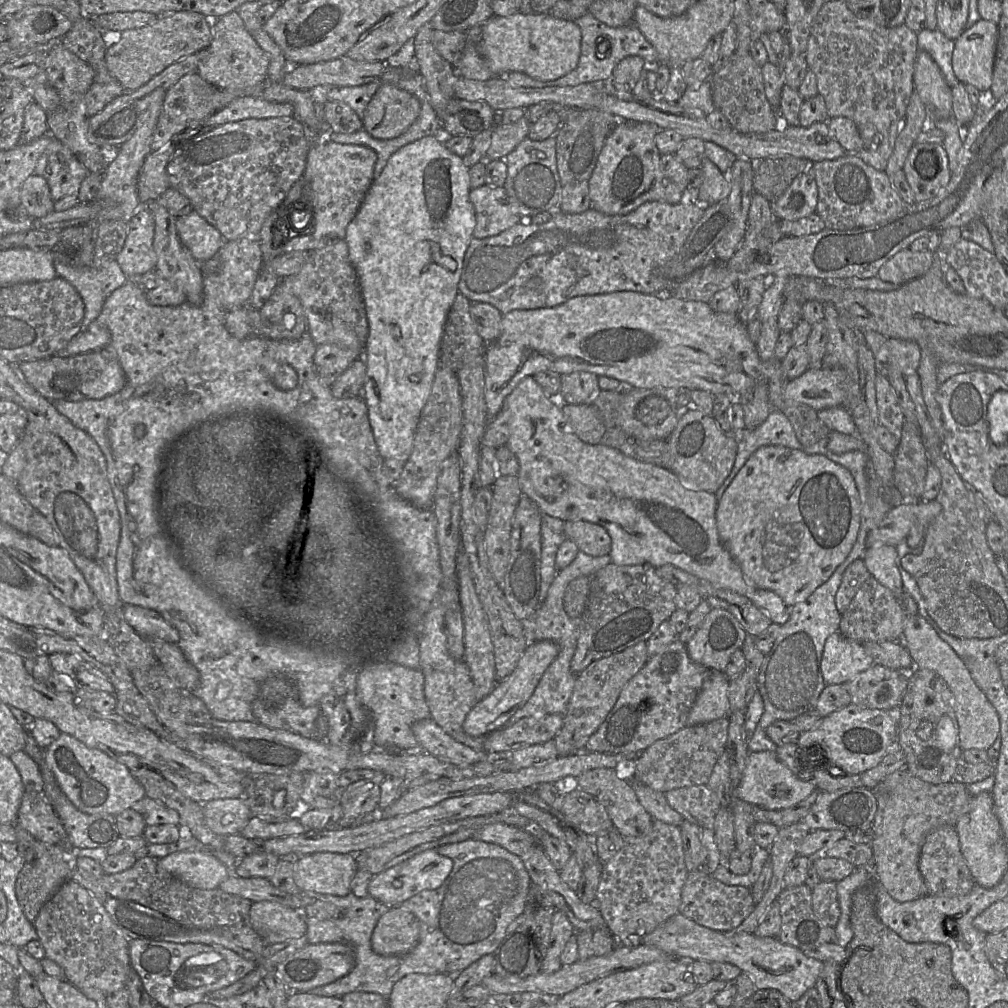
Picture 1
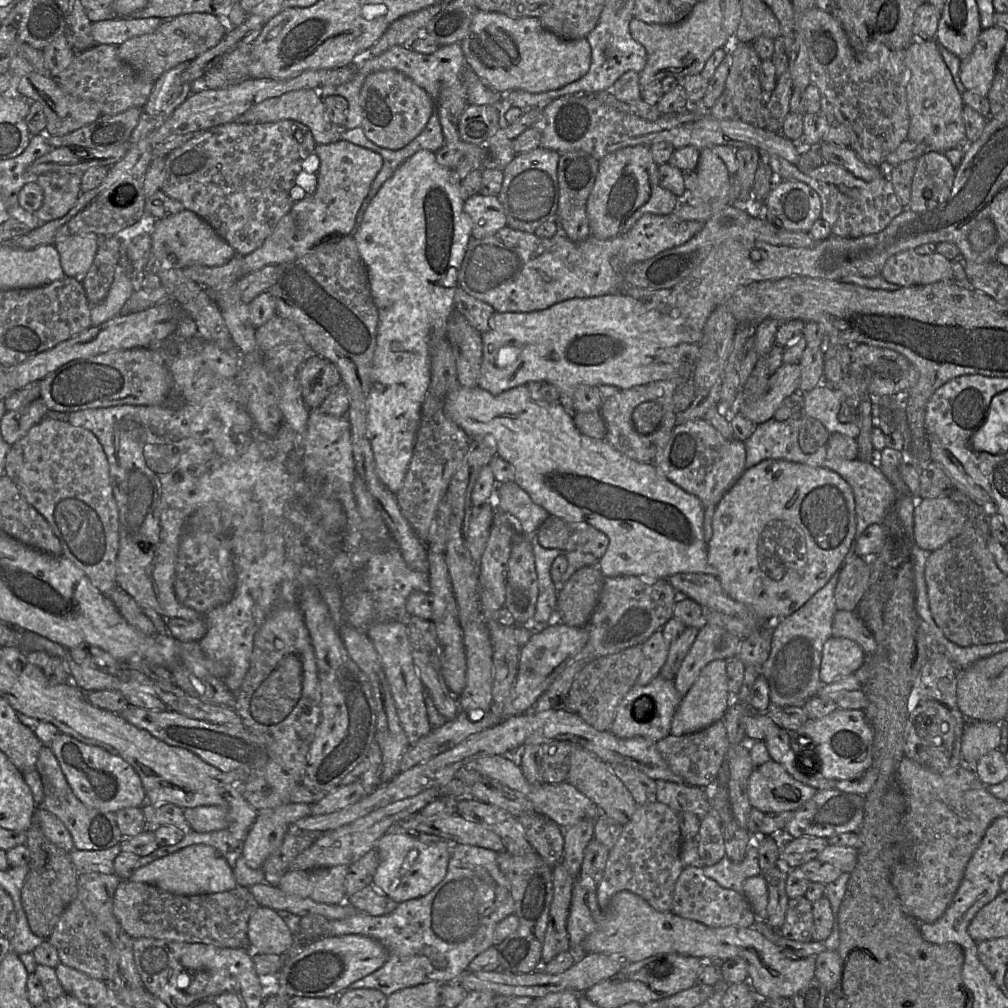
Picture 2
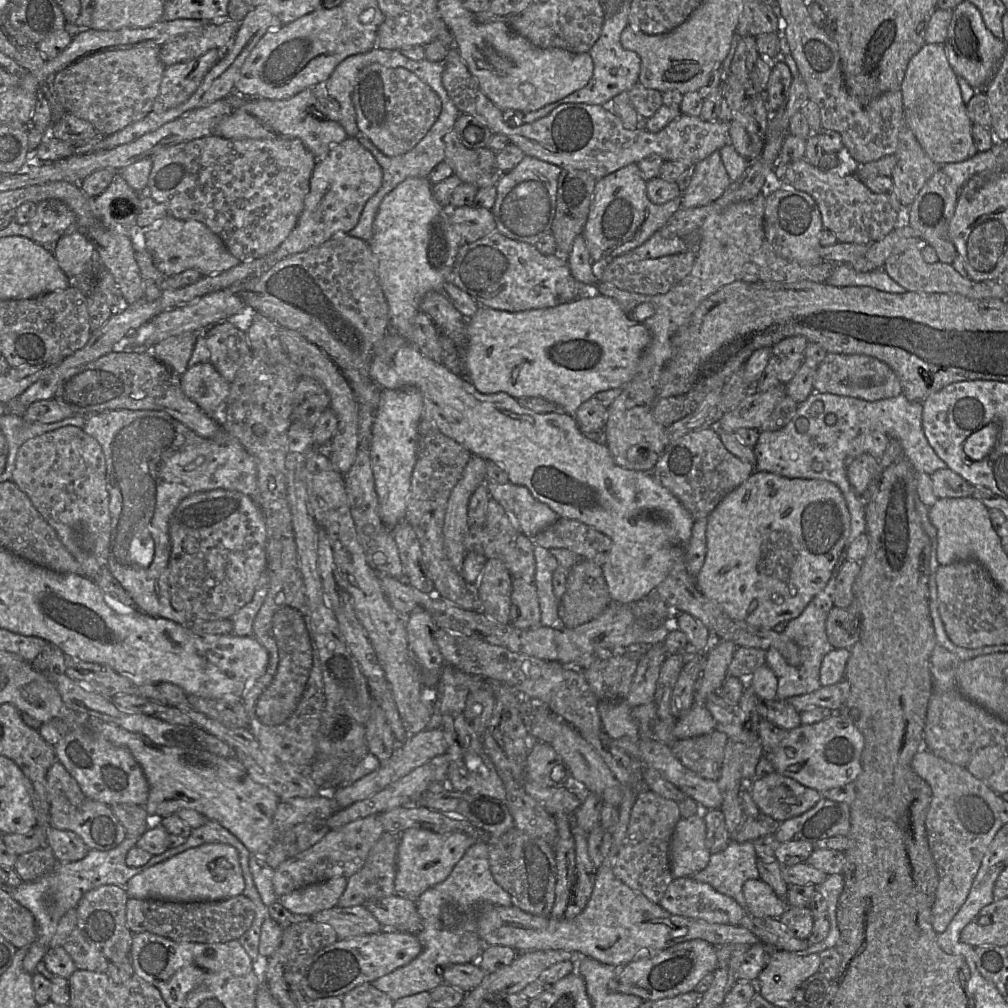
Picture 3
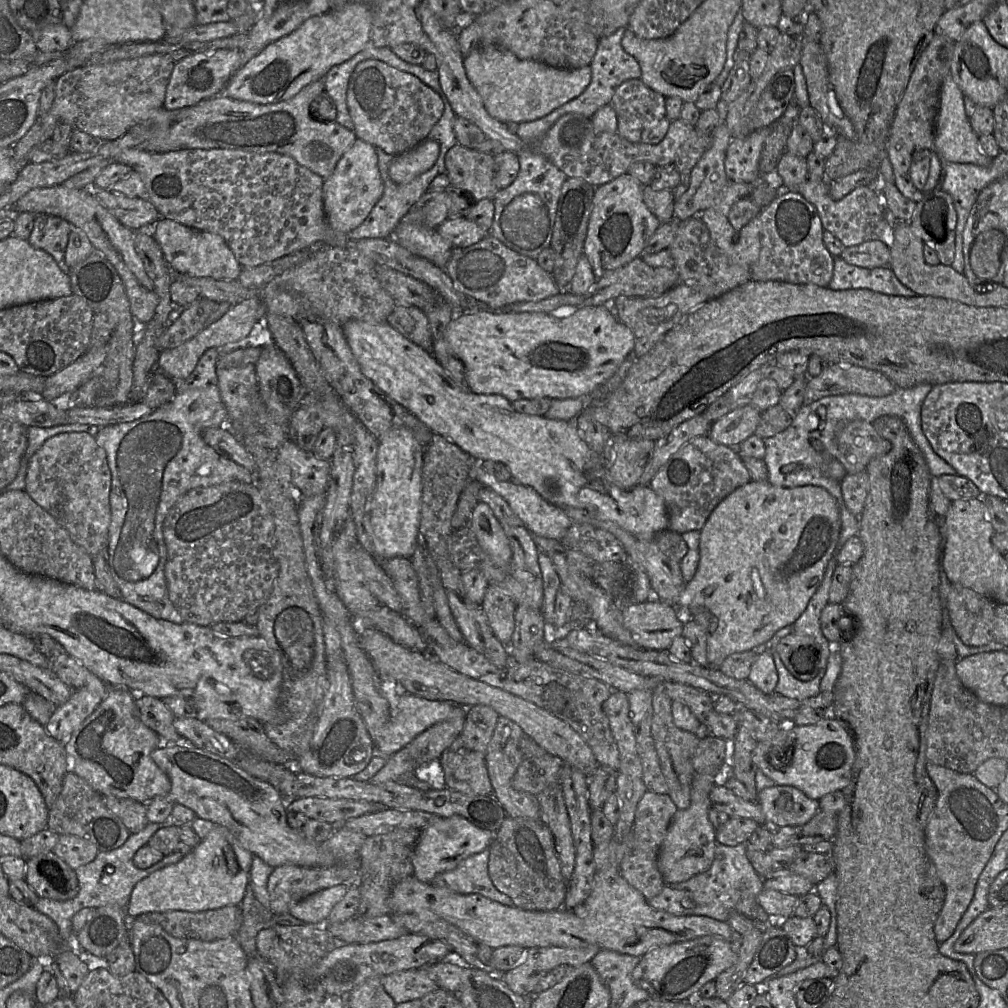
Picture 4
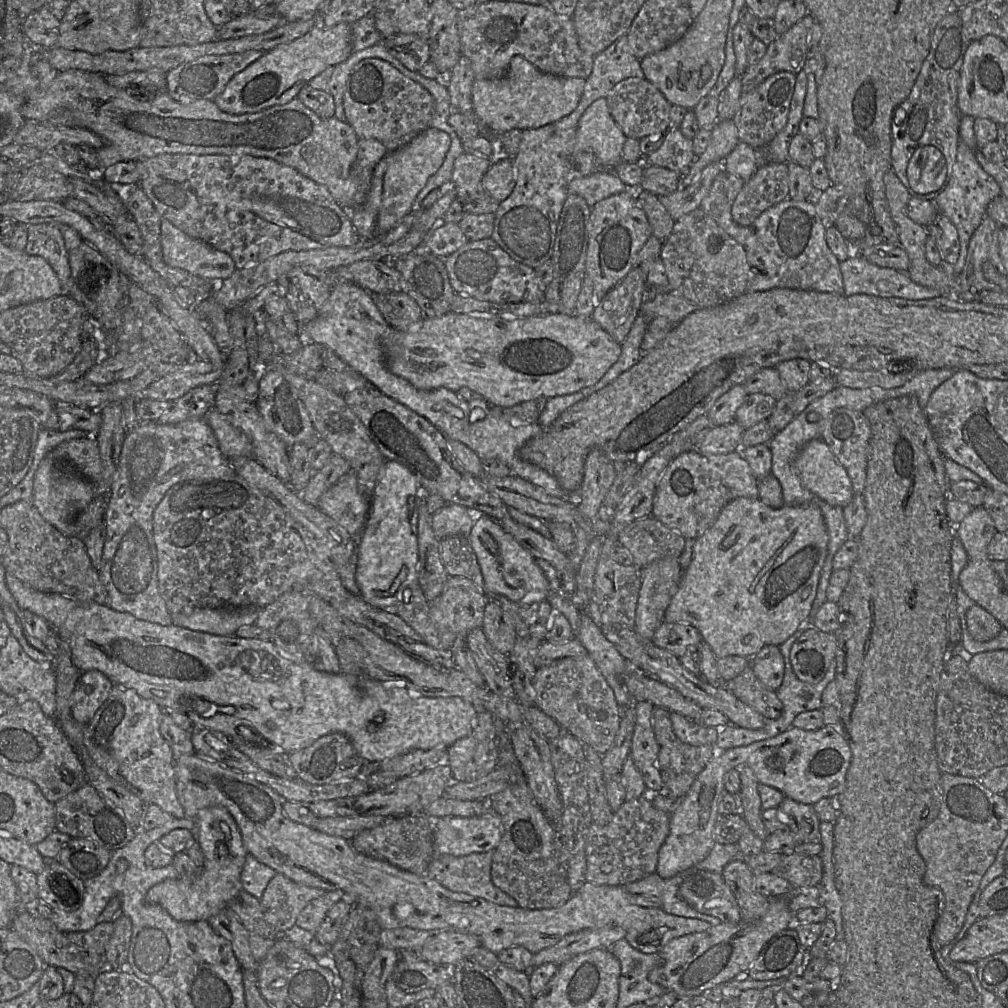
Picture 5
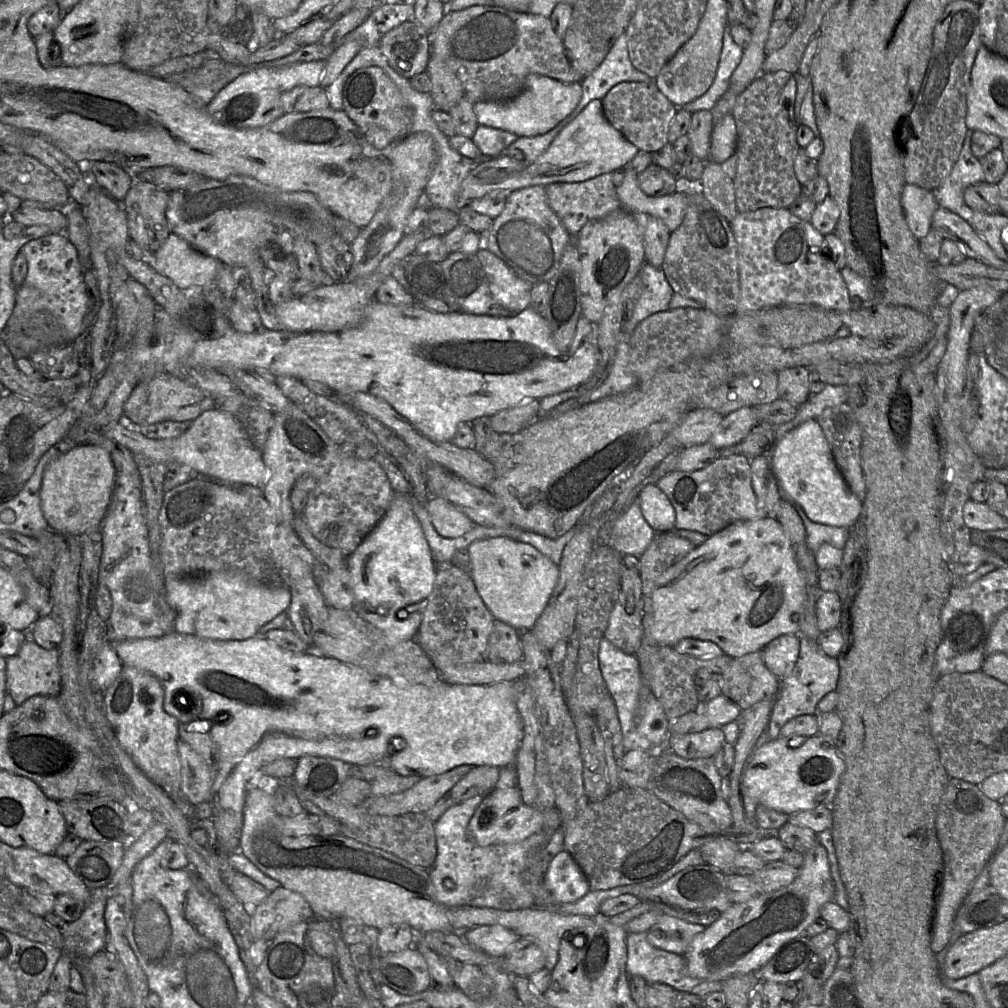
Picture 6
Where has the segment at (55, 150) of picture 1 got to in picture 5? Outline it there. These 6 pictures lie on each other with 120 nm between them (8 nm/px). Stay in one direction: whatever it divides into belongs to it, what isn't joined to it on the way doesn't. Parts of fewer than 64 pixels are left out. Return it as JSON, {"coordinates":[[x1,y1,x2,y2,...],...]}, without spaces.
{"coordinates":[[29,224,25,251,29,255,44,258,60,281,62,295,69,295,72,286,69,252,58,225,60,224]]}

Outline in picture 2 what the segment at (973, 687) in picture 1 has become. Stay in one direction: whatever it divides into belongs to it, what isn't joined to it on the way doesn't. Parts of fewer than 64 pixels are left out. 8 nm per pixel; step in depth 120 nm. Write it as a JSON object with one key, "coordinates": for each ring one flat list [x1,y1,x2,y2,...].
{"coordinates":[[967,721,961,746,964,765,973,766,985,754,997,750,1000,738,999,723]]}

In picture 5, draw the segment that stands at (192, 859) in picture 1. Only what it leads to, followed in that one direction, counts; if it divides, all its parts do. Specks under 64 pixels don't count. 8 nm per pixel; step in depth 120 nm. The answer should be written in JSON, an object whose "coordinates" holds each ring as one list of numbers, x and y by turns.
{"coordinates":[[203,808,197,813,195,821,196,839,205,858,199,875,165,880,151,887,145,896,146,903,160,905,178,921,208,920,229,907,242,890,241,872,248,855,239,827,226,808]]}

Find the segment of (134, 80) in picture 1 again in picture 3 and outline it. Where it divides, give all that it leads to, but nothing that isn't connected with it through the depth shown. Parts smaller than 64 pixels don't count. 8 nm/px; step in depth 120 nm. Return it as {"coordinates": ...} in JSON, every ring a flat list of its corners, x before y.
{"coordinates":[[208,22,203,28,178,36,160,46,160,59,166,67,186,62,211,49,225,49,234,39,240,22]]}

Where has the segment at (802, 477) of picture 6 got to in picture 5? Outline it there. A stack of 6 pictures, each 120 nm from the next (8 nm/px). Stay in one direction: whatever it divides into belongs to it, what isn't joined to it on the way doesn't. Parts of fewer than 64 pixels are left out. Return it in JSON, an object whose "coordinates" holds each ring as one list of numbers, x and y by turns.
{"coordinates":[[823,439,808,442,794,467,804,487,818,499,842,508,852,501,855,493,848,473]]}

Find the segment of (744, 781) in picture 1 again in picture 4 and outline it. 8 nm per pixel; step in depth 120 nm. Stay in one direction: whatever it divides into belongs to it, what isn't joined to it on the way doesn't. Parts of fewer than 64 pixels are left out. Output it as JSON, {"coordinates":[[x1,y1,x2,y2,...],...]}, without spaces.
{"coordinates":[[773,785,760,790,755,797,772,827,801,826,819,810,817,800,808,798,799,789,788,785]]}

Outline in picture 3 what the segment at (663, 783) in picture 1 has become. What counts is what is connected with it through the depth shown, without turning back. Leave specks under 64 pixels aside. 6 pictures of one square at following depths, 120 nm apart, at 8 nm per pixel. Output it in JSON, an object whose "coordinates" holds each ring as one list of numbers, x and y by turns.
{"coordinates":[[716,729,700,736,678,739,671,746,680,762,704,779,717,781,728,738]]}

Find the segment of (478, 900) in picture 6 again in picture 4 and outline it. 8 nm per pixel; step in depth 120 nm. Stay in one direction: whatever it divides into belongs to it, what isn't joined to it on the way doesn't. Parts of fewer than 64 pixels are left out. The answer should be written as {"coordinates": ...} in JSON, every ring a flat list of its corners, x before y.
{"coordinates":[[489,850,472,854,454,869,438,873,430,883,460,894,479,894,506,906,513,906,509,896,499,891,488,874]]}

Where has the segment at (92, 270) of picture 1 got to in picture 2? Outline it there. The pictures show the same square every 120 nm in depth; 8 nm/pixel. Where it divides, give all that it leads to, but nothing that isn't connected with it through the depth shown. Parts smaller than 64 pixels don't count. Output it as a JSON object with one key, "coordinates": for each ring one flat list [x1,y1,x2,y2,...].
{"coordinates":[[117,269,113,282,105,299,90,305,91,326,100,325,120,314,124,303,131,297,135,289,135,280]]}

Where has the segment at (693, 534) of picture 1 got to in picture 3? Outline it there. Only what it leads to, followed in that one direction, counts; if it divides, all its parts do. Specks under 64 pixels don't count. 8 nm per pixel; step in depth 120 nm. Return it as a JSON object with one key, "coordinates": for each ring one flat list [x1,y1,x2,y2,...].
{"coordinates":[[390,331,385,334,376,347,370,367,370,374,380,388,391,390,403,387,418,388,423,396,423,417,431,420,444,435,465,447,472,455,482,457,486,461,500,464,507,473,509,482,525,486,535,499,548,505,559,517,578,520,610,537,612,541,611,551,601,568,612,602,627,605,644,597,653,595,655,589,667,577,675,563,681,560,685,561,686,546,691,538,692,527,695,522,691,514,668,489,662,486,654,478,651,472,626,469,616,464,607,445,605,443,596,442,584,435,579,429,575,419,568,413,562,410,554,410,548,413,537,413,522,407,517,399,505,392,483,394,479,392,466,377,461,377,450,371,441,362,436,362,423,355,411,341]]}

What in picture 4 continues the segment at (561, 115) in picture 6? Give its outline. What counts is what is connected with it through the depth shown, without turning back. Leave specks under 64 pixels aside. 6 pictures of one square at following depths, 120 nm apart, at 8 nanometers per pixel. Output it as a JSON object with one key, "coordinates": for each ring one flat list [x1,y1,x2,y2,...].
{"coordinates":[[480,43,464,57,466,75,482,98,487,112,503,122,529,122,546,116,578,97,591,80,590,66,562,69,531,59,520,59,495,44]]}

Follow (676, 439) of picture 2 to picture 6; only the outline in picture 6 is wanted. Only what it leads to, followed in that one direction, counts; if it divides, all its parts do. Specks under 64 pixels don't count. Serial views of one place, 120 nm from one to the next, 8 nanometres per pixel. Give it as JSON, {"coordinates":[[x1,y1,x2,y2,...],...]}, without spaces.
{"coordinates":[[744,455,719,457,700,470,685,472,675,469,661,477,656,485,667,496,675,511,674,530,692,530,711,536,734,522,757,520,767,516,753,490,750,461]]}

